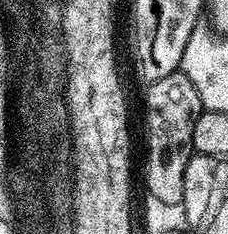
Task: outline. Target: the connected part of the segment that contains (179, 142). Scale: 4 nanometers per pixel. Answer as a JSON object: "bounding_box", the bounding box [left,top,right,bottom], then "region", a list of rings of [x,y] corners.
{"bounding_box":[146,72,204,208],"region":[[[181,72],[151,81],[146,87],[146,168],[152,172],[150,190],[163,198],[168,208],[174,208],[184,196],[184,172],[194,154],[194,117],[201,114],[204,107],[192,80]]]}

